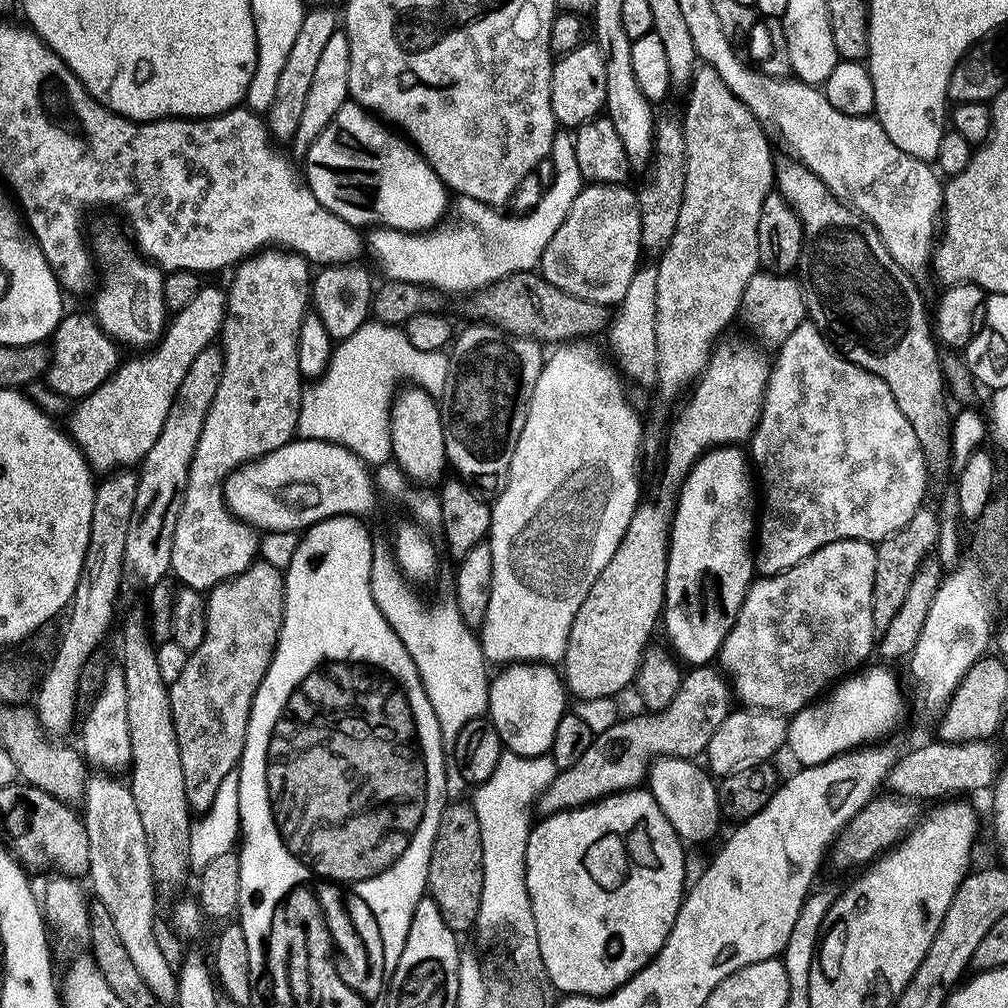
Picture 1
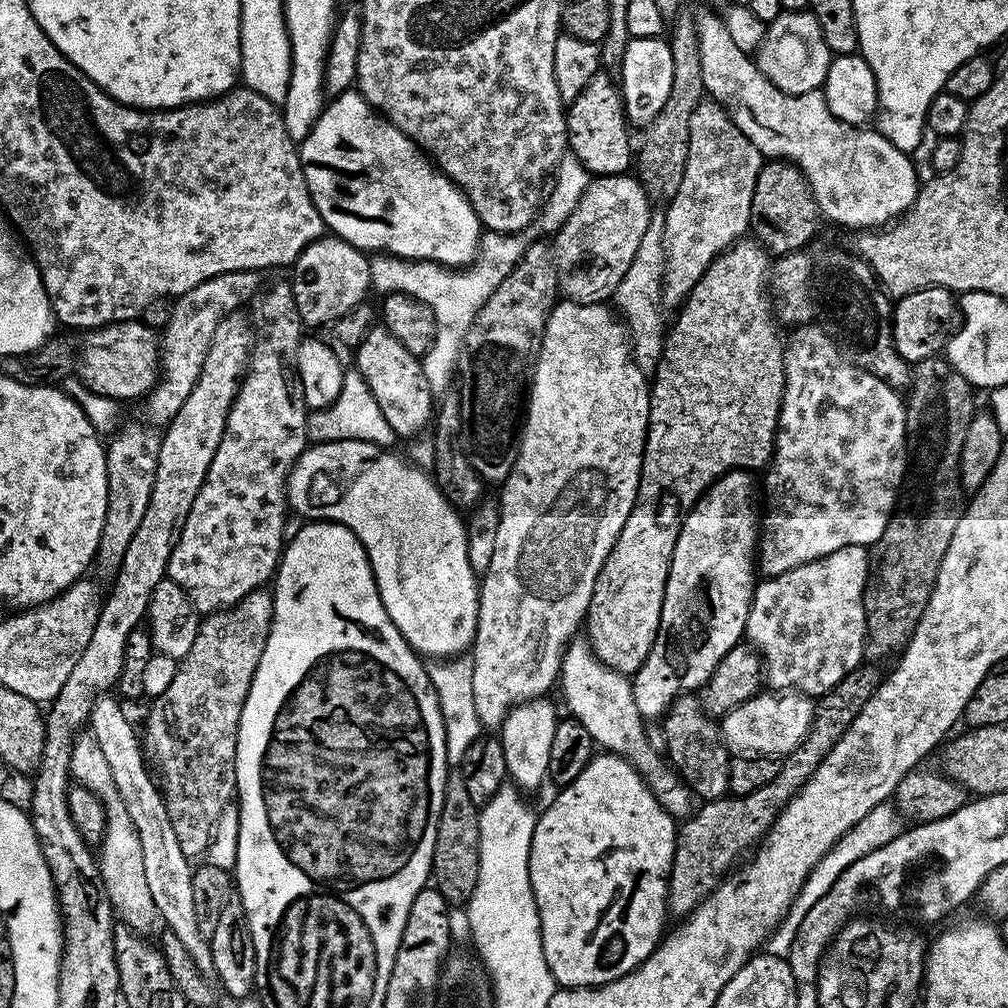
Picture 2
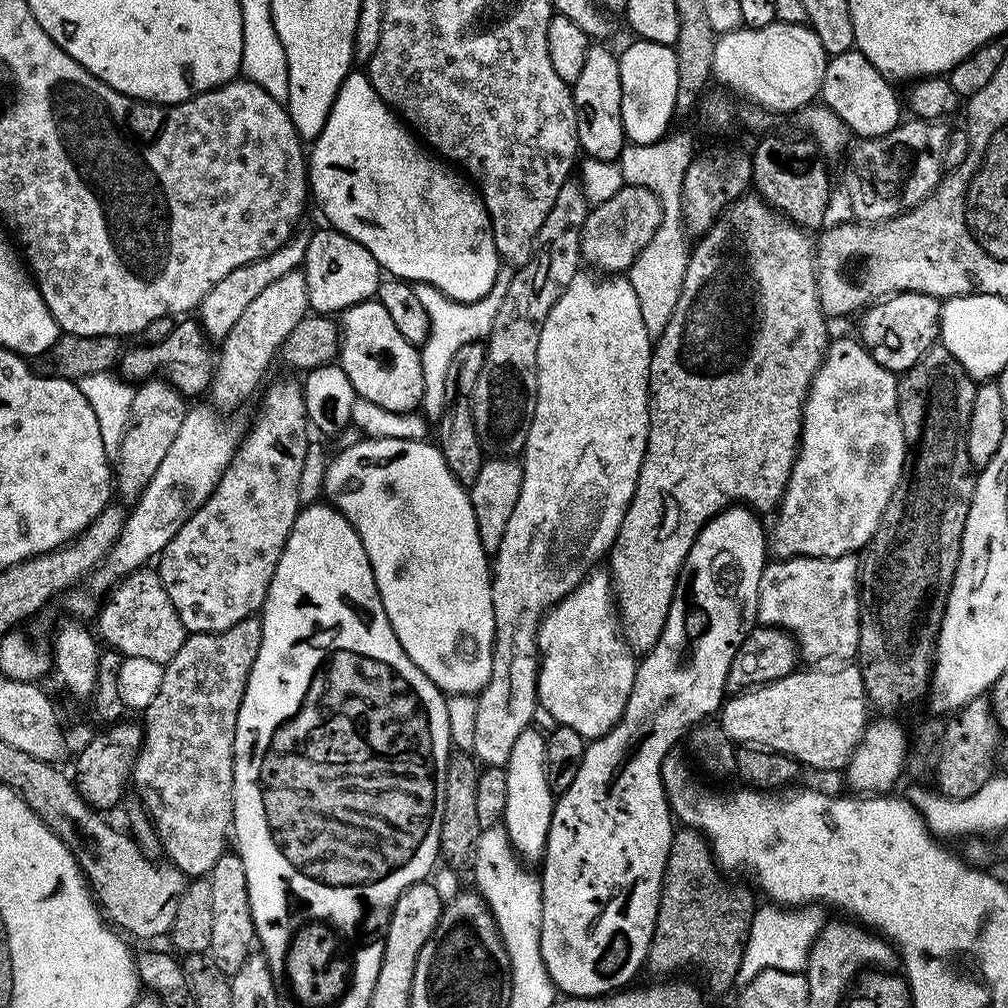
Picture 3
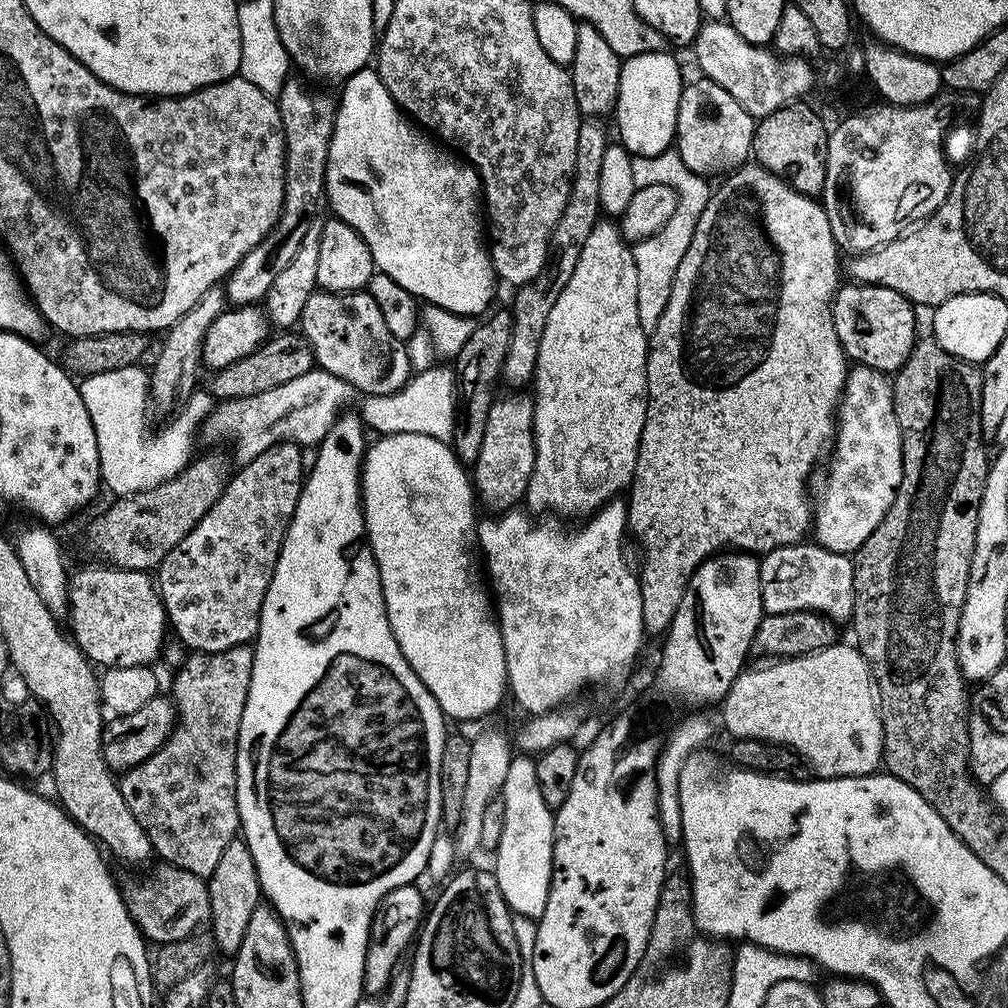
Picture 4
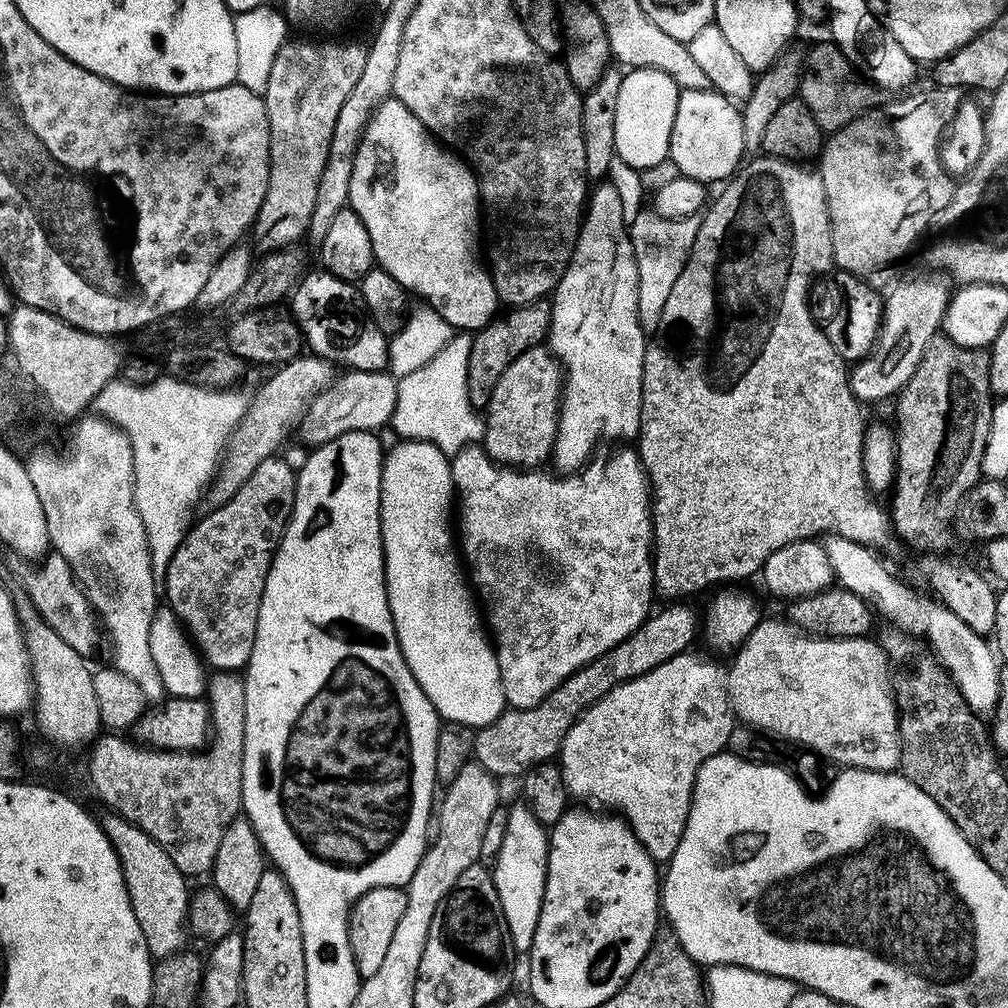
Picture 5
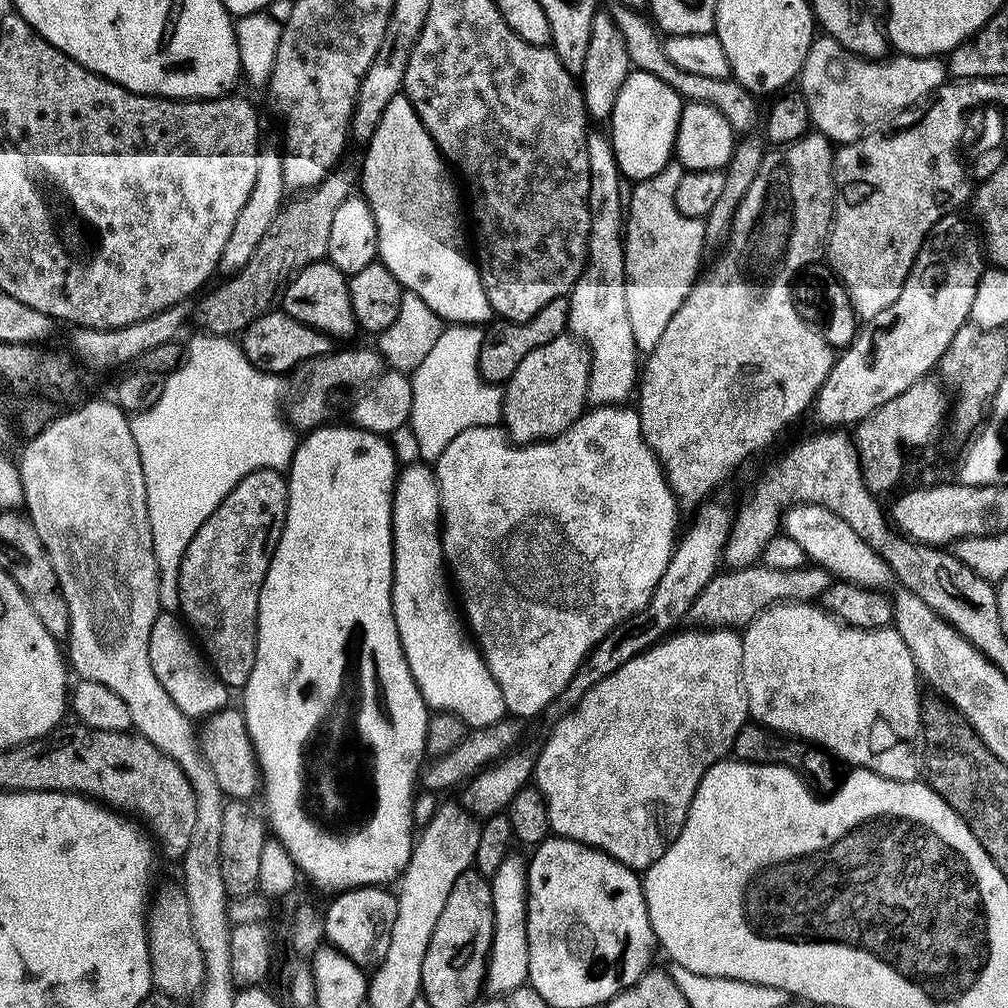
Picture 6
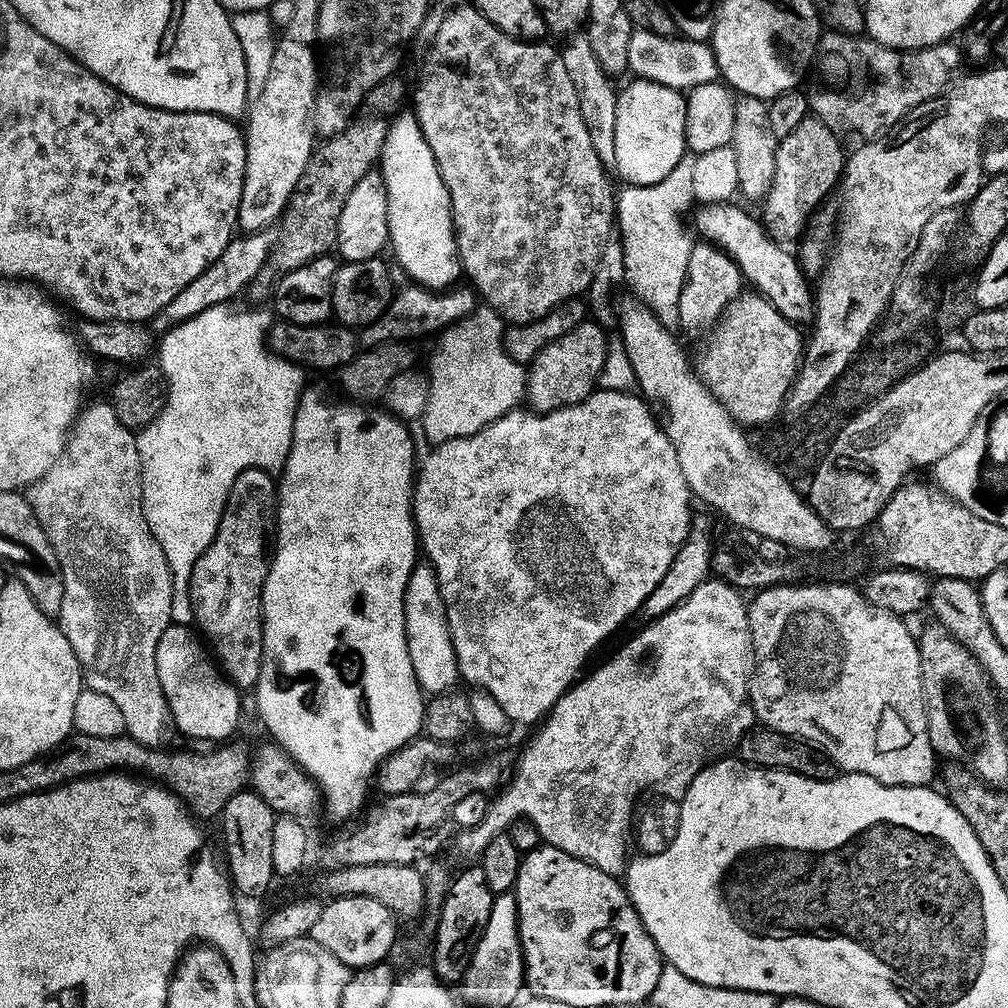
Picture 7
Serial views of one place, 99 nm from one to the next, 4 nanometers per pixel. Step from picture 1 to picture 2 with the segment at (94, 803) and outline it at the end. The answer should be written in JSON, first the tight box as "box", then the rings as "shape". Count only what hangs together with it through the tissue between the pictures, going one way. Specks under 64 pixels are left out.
{"box":[69,731,158,934],"shape":[[[89,731],[77,733],[69,749],[69,775],[75,783],[90,790],[103,802],[106,824],[98,846],[98,863],[103,886],[110,898],[113,915],[119,923],[140,934],[157,921],[158,915],[148,887],[143,867],[142,849],[137,830],[130,819],[120,793],[116,788],[112,771],[100,746]]]}

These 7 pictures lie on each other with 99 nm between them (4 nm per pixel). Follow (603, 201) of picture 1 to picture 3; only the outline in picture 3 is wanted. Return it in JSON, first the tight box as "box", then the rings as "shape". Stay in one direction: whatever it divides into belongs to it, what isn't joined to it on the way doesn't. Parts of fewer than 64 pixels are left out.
{"box":[580,184,662,274],"shape":[[[629,184],[618,190],[614,198],[595,205],[589,211],[586,222],[580,228],[580,254],[593,269],[604,274],[624,274],[631,268],[634,258],[654,238],[658,222],[662,218],[659,198],[649,188]]]}

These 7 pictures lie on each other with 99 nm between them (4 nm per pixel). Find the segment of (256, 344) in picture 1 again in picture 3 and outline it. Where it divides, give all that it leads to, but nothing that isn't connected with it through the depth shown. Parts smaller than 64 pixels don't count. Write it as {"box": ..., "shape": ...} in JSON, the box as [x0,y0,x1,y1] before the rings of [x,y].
{"box":[158,383,310,633],"shape":[[[299,383],[276,384],[264,398],[264,405],[256,421],[245,431],[228,469],[220,475],[216,488],[200,509],[170,538],[158,557],[160,580],[178,618],[182,618],[185,633],[222,632],[230,630],[248,616],[256,616],[268,597],[270,582],[282,550],[290,538],[290,530],[299,514],[300,479],[304,476],[304,463],[308,460],[308,432],[310,421],[304,404],[304,390]]]}

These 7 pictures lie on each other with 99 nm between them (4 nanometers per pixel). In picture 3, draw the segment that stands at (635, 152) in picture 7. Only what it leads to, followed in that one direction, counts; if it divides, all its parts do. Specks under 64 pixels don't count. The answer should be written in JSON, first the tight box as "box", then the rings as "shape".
{"box":[619,38,678,144],"shape":[[[639,38],[625,52],[619,53],[622,74],[622,126],[633,144],[658,142],[669,135],[672,116],[677,115],[678,58],[670,44],[659,44]]]}

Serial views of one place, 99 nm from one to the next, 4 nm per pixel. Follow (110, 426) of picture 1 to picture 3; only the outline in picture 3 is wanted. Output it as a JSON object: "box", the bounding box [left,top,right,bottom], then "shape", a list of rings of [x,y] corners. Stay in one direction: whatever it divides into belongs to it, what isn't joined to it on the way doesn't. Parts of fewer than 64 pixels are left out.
{"box":[198,231,309,342],"shape":[[[307,231],[299,232],[289,236],[288,242],[278,250],[274,250],[246,266],[238,266],[234,270],[230,270],[230,274],[226,274],[226,278],[222,278],[222,282],[218,282],[212,287],[210,294],[206,294],[206,298],[198,309],[198,323],[203,328],[205,337],[216,342],[223,340],[224,335],[234,326],[234,322],[238,322],[239,316],[245,312],[246,306],[250,306],[250,302],[254,302],[254,298],[258,298],[258,294],[262,294],[262,290],[266,290],[266,286],[278,282],[278,278],[286,278],[286,274],[297,271],[303,265],[309,233]]]}

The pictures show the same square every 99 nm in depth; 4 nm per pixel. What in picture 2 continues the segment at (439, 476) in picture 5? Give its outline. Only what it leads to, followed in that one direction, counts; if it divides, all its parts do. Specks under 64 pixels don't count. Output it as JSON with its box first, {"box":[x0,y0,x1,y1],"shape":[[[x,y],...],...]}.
{"box":[288,440,480,658],"shape":[[[340,440],[313,443],[305,448],[304,453],[296,459],[296,464],[288,475],[288,507],[308,522],[331,522],[346,526],[362,542],[362,546],[368,555],[368,561],[372,567],[372,576],[376,580],[376,588],[382,598],[382,606],[386,606],[386,614],[398,626],[400,633],[406,638],[406,642],[412,651],[424,658],[456,658],[467,653],[471,649],[476,638],[476,619],[480,609],[480,584],[478,573],[470,566],[470,554],[468,553],[468,529],[466,520],[458,511],[455,504],[442,494],[442,490],[436,485],[435,479],[427,471],[417,468],[408,458],[399,456],[382,445],[371,444],[368,441]]]}

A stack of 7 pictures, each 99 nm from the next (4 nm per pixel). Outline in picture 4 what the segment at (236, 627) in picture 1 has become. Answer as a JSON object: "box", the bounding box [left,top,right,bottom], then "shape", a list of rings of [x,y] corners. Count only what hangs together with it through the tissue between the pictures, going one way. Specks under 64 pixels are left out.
{"box":[118,646,253,878],"shape":[[[248,646],[185,655],[183,664],[175,669],[176,677],[170,691],[170,699],[176,705],[176,727],[153,756],[136,768],[129,768],[118,780],[122,798],[126,798],[126,806],[130,814],[138,818],[142,830],[146,830],[153,853],[157,857],[160,855],[163,863],[205,878],[214,874],[222,850],[226,850],[240,832],[236,805],[236,747],[242,710],[246,710],[246,698],[250,694],[253,655],[253,649]]]}

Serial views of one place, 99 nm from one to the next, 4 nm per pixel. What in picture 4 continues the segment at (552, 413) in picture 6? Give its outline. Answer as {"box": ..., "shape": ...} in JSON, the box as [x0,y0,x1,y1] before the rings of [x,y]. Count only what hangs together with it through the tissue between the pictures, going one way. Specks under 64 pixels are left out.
{"box":[470,390,536,510],"shape":[[[520,390],[516,396],[497,395],[489,407],[489,418],[483,435],[481,453],[470,476],[474,481],[474,492],[481,501],[485,500],[492,508],[504,510],[525,499],[528,495],[528,483],[534,474],[536,457],[536,439],[534,438],[533,397],[527,391]]]}

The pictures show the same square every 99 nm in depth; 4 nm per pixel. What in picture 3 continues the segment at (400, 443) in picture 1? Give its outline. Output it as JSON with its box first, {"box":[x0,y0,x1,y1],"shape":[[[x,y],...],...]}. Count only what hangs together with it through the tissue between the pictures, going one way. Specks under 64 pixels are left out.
{"box":[339,299,423,412],"shape":[[[379,299],[363,300],[339,313],[340,369],[350,378],[357,397],[372,402],[382,412],[416,412],[423,398],[420,348],[406,342]]]}

